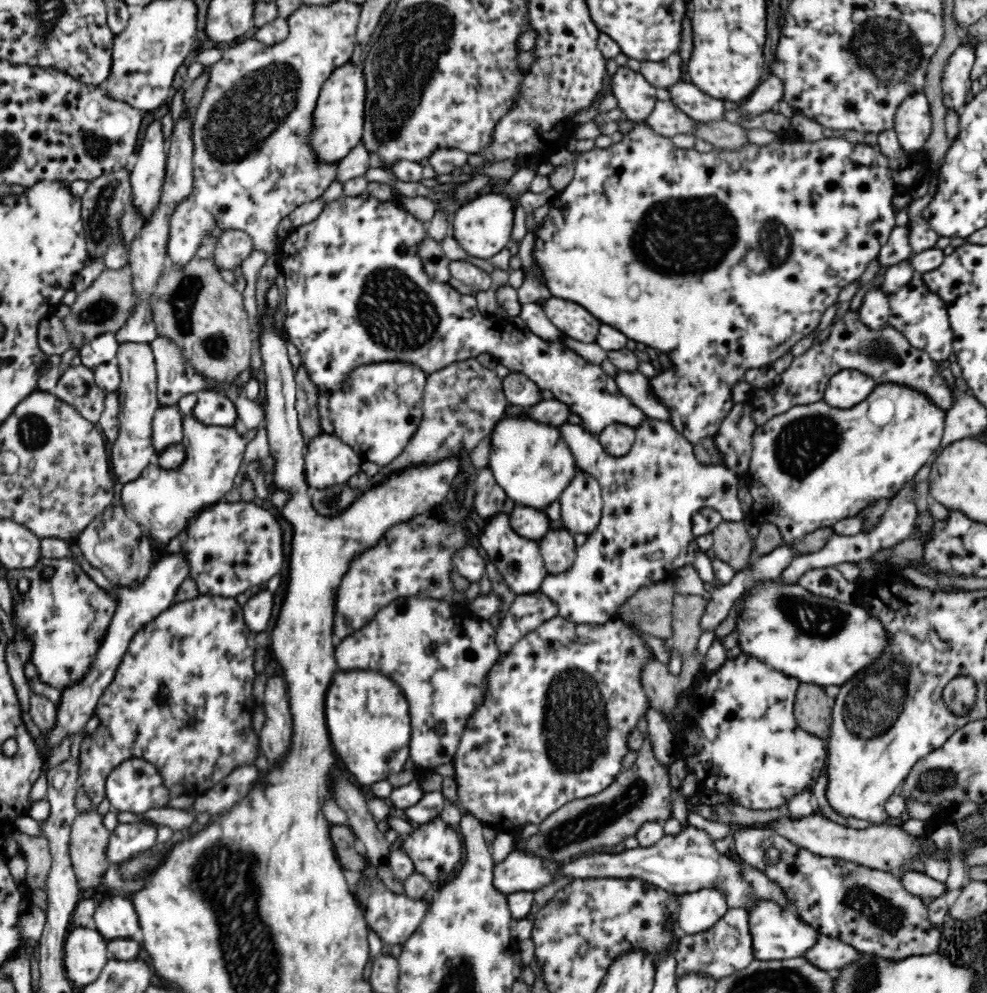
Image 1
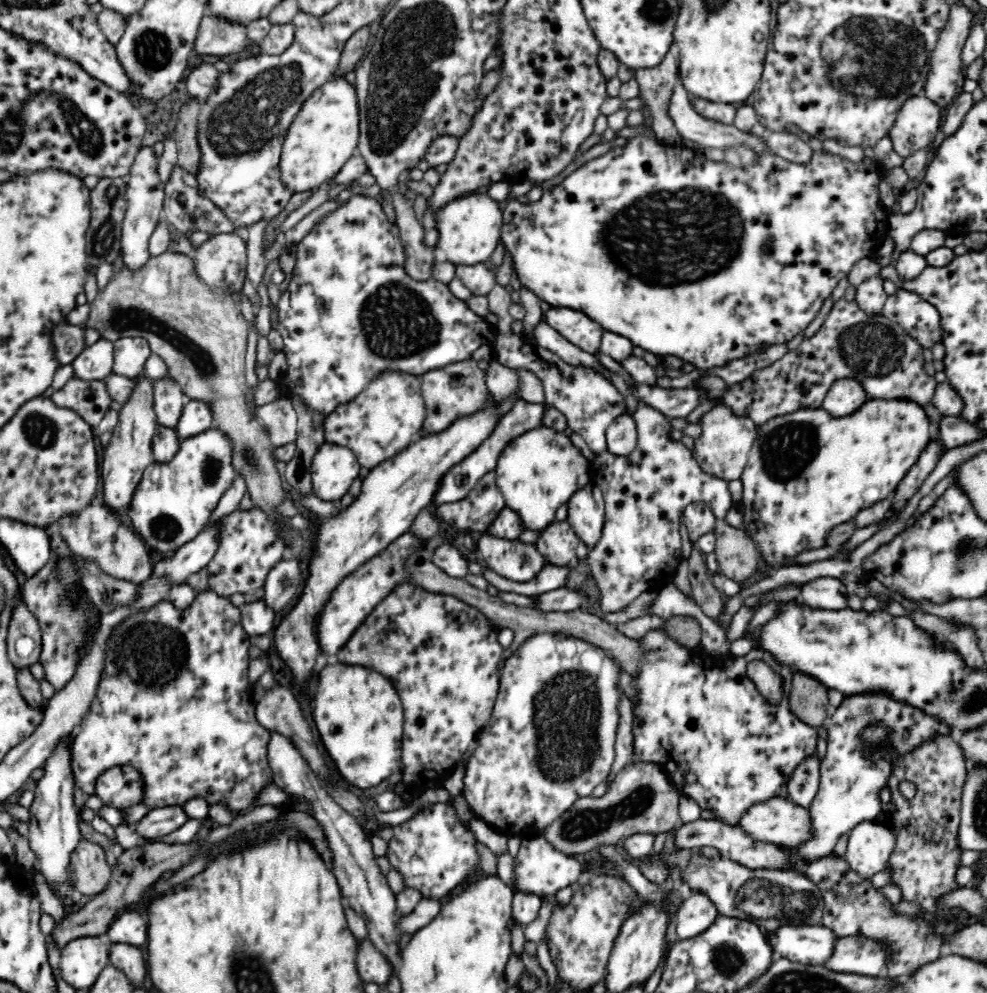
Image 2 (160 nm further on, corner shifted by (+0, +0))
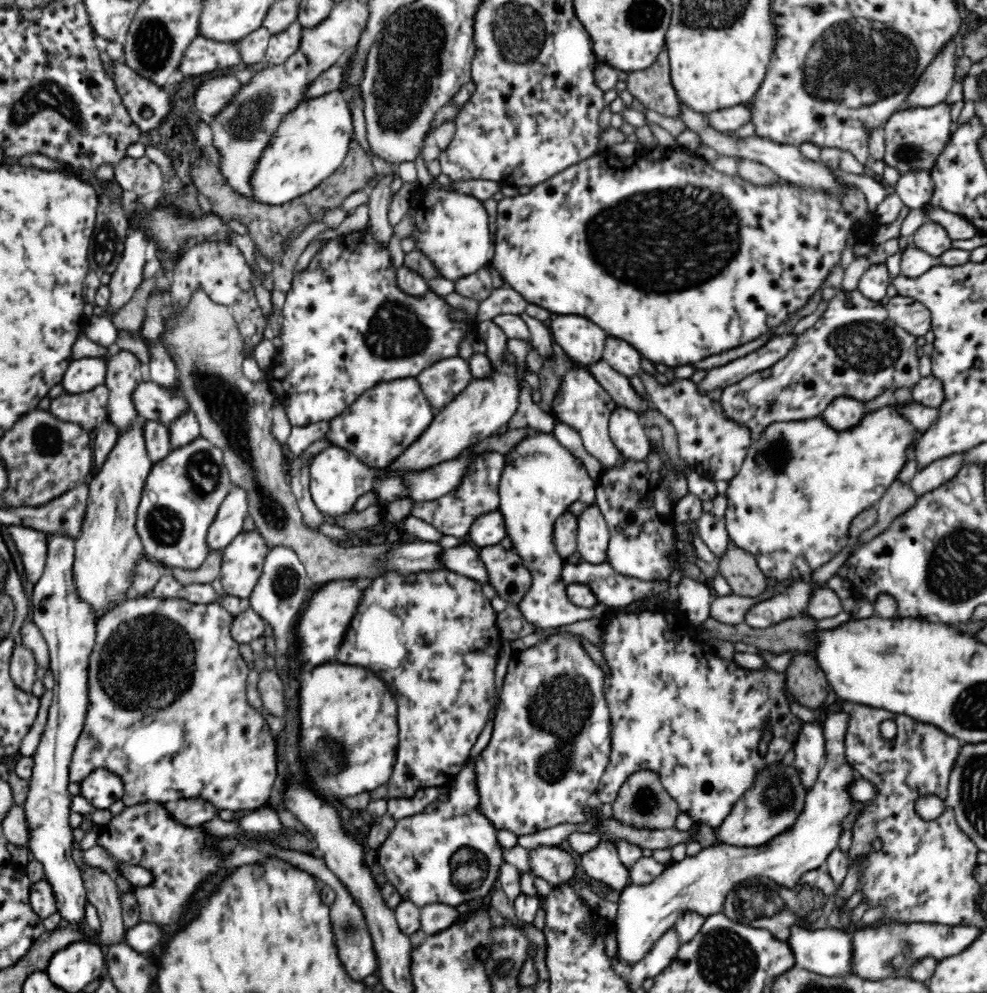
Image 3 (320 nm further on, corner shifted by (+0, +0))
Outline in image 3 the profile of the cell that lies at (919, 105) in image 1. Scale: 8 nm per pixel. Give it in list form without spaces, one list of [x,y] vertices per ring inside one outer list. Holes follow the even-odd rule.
[[[940,102],[928,108],[902,109],[890,116],[882,126],[885,140],[885,166],[895,168],[899,176],[910,171],[928,171],[934,168],[952,134],[951,105]]]

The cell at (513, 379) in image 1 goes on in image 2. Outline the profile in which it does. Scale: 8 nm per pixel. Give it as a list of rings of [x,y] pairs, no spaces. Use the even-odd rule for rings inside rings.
[[[491,360],[484,370],[484,381],[489,394],[497,400],[506,400],[512,392],[519,392],[518,373],[496,361]]]

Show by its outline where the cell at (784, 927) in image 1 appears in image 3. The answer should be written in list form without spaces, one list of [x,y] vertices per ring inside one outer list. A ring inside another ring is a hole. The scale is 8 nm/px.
[[[794,926],[792,928],[792,936],[790,936],[788,942],[792,946],[792,951],[794,951],[796,966],[801,969],[827,977],[856,975],[856,971],[854,971],[852,938],[840,929],[831,928],[814,932],[814,930],[804,930]]]

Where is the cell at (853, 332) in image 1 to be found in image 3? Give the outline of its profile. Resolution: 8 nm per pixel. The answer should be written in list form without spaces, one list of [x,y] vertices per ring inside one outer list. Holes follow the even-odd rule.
[[[840,289],[838,294],[829,300],[828,308],[824,312],[823,316],[817,320],[817,322],[807,330],[805,330],[798,338],[795,347],[776,364],[770,368],[764,370],[758,370],[758,372],[752,372],[748,374],[746,378],[738,380],[736,384],[726,386],[722,391],[720,403],[724,415],[729,420],[736,422],[739,426],[746,426],[751,430],[751,433],[761,433],[763,429],[768,428],[770,424],[776,424],[778,422],[791,422],[805,419],[812,419],[821,415],[835,398],[838,397],[852,397],[856,400],[867,402],[876,398],[878,394],[882,394],[886,388],[894,386],[894,388],[900,388],[900,386],[914,386],[918,380],[920,380],[920,372],[918,371],[918,345],[916,345],[916,337],[913,334],[908,334],[904,329],[901,329],[890,317],[886,307],[881,302],[876,302],[866,298],[858,289],[853,291],[847,291]]]

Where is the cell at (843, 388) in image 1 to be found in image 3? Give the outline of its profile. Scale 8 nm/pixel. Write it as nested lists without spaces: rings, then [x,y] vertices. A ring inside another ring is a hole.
[[[838,397],[821,412],[820,418],[835,432],[848,432],[862,422],[866,413],[865,402],[852,397]]]

